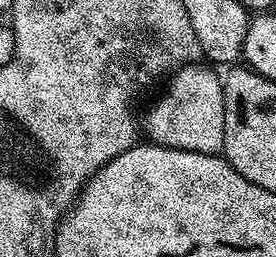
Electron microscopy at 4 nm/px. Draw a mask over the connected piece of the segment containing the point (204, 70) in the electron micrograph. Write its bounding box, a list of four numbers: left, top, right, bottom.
[145,63,225,153]

